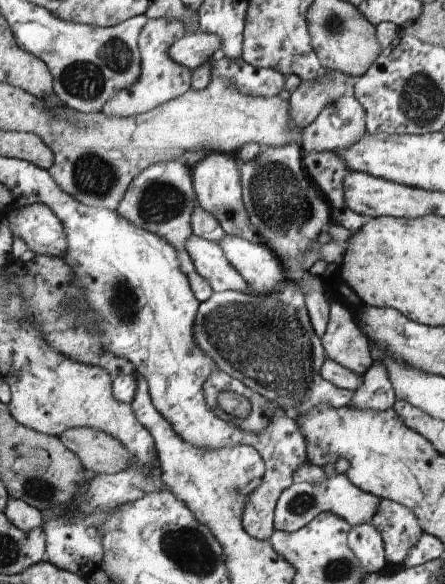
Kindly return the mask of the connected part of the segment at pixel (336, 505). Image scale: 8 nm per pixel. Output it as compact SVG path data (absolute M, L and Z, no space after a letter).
M334 464L324 467L325 477L315 484L298 483L296 481L283 491L275 510L274 526L283 532L295 532L310 523L319 513L330 512L345 519L350 525L370 522L379 510L382 501L377 495L369 494L356 487L346 474L336 473Z

